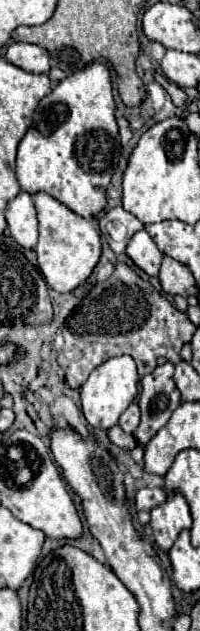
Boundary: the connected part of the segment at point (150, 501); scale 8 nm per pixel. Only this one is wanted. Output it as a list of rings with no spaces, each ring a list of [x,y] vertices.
[[[140,488],[136,492],[136,508],[138,512],[150,512],[154,506],[166,502],[166,492],[162,488]]]

